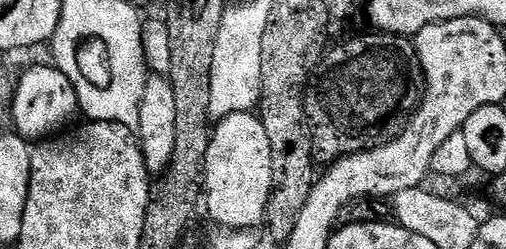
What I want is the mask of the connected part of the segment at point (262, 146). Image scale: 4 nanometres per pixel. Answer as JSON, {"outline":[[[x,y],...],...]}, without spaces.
{"outline":[[[251,112],[249,114],[233,114],[227,118],[221,119],[213,127],[210,143],[208,144],[208,160],[206,161],[206,189],[204,191],[204,210],[210,213],[210,218],[219,227],[227,230],[254,230],[255,227],[265,219],[266,209],[268,208],[268,200],[272,192],[272,144],[268,144],[268,132],[264,132],[264,124],[261,117],[257,113]]]}

